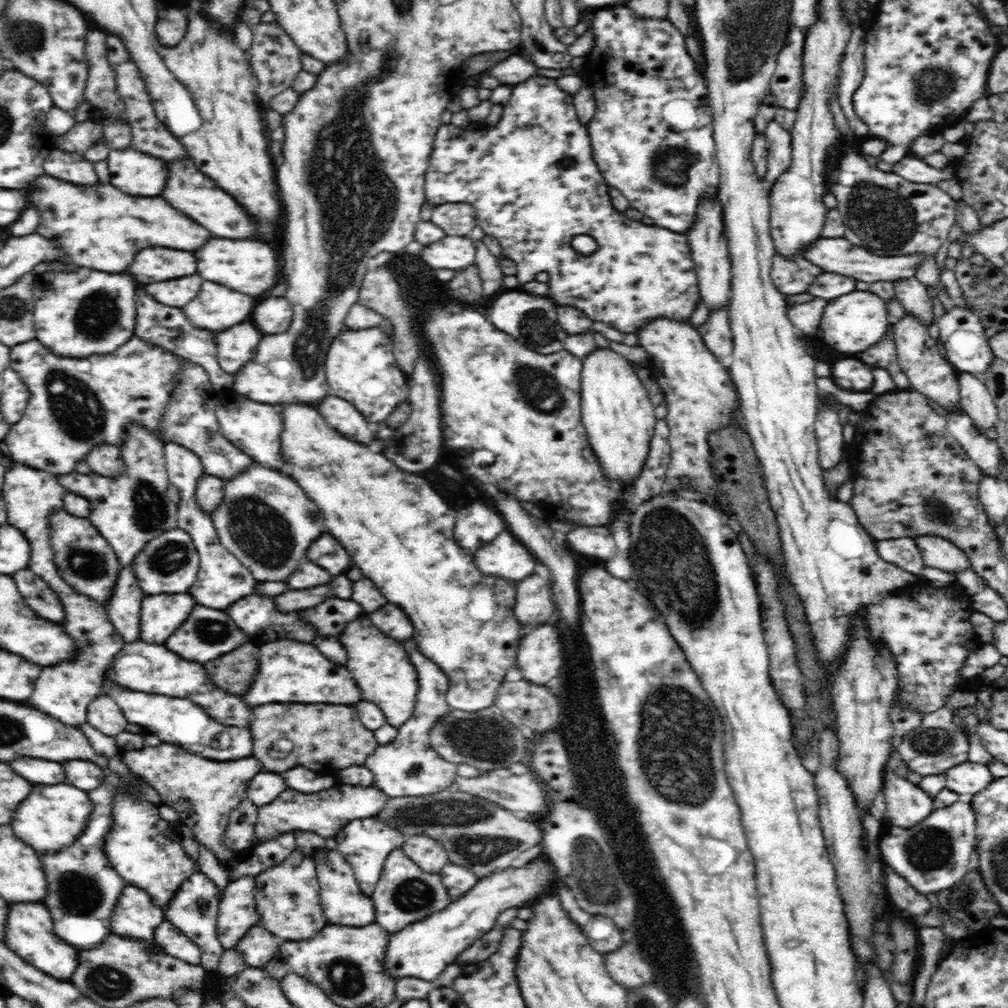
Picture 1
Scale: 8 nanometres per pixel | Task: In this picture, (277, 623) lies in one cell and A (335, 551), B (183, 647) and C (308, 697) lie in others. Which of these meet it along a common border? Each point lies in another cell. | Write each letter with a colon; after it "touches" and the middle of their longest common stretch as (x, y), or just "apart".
A: apart
B: touches (238, 625)
C: touches (285, 639)

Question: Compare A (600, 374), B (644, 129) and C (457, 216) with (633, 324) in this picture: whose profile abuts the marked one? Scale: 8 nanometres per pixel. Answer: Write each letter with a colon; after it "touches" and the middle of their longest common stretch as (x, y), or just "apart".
A: apart
B: touches (594, 157)
C: touches (462, 202)

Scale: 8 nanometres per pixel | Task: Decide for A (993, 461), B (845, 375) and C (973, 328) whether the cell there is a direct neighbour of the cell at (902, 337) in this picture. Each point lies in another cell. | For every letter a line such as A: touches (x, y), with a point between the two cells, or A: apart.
A: touches (955, 410)
B: apart
C: touches (952, 365)

